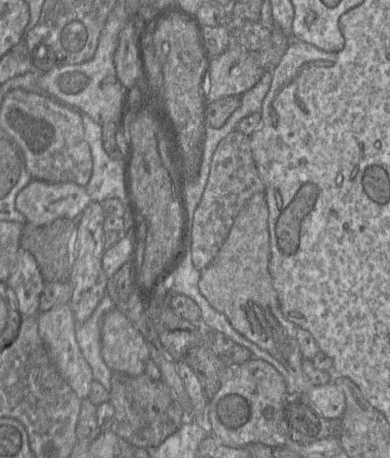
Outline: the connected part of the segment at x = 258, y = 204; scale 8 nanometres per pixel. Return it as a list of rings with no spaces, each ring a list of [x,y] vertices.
[[[264,192],[254,194],[235,218],[216,257],[200,271],[199,291],[215,310],[227,317],[238,333],[267,351],[287,369],[294,387],[307,396],[322,417],[341,418],[345,411],[343,391],[333,380],[314,386],[302,371],[303,357],[296,338],[296,327],[283,316],[269,273],[268,216]]]

